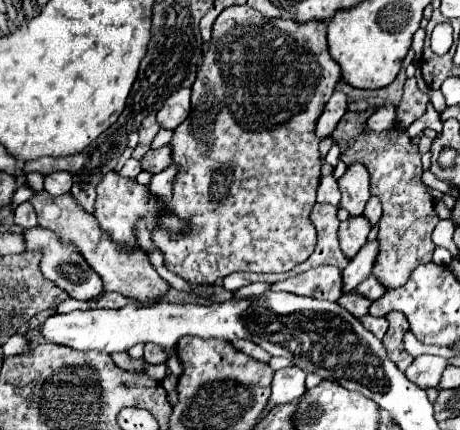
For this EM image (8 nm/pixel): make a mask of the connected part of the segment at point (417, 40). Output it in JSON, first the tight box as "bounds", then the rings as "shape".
{"bounds":[411,28,426,65],"shape":[[[419,28],[419,30],[415,32],[412,38],[411,48],[414,50],[414,53],[415,53],[415,58],[413,61],[414,65],[418,65],[420,63],[422,52],[423,52],[425,36],[426,36],[425,29]]]}

